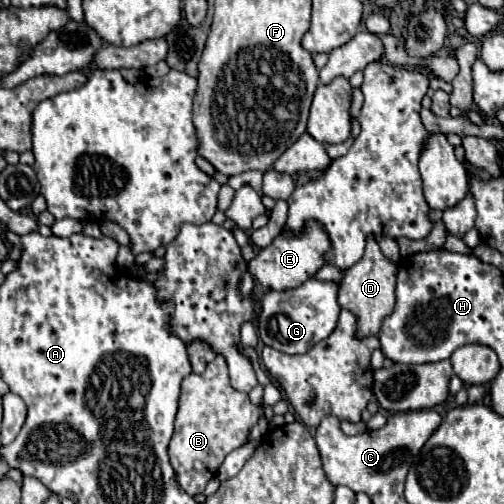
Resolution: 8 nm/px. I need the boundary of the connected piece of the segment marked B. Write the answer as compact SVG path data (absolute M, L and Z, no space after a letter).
M217 355L203 373L191 373L183 379L175 431L169 441L169 461L185 493L203 493L207 481L217 475L225 455L245 443L249 429L257 423L261 413L261 407L255 407L247 393L239 393L229 385L227 363L221 355Z

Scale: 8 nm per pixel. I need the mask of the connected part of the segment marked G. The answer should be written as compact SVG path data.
M311 279L291 291L269 291L261 301L261 315L257 321L257 333L261 341L277 351L295 355L307 353L315 343L331 335L337 325L341 307L337 303L339 283Z

